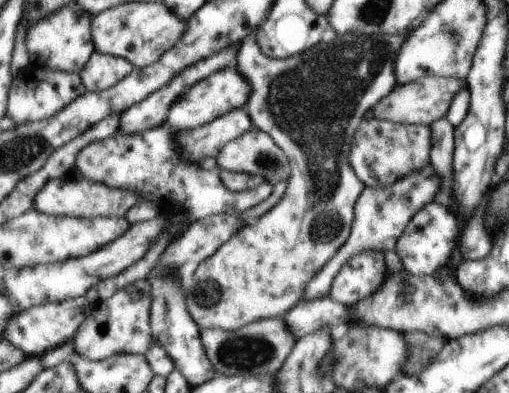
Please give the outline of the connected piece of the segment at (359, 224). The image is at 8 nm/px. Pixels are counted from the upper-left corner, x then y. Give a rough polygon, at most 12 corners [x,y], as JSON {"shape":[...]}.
{"shape":[[429,163],[390,186],[363,189],[345,245],[299,302],[327,297],[363,251],[394,251],[410,219],[434,201]]}

